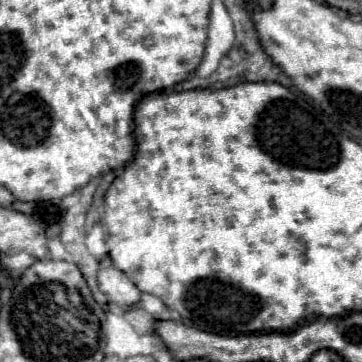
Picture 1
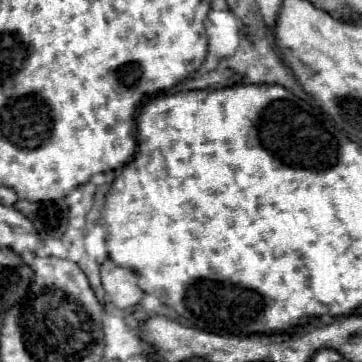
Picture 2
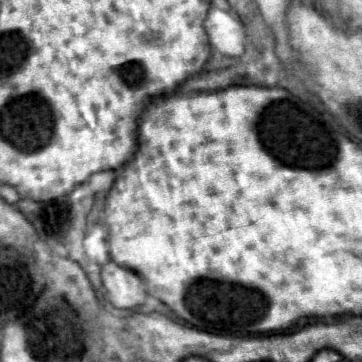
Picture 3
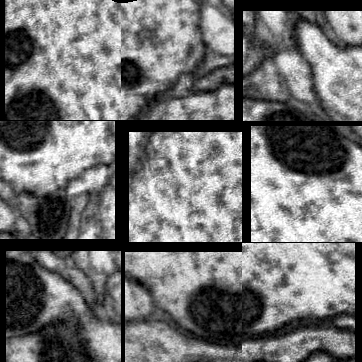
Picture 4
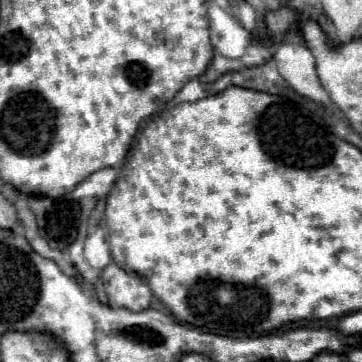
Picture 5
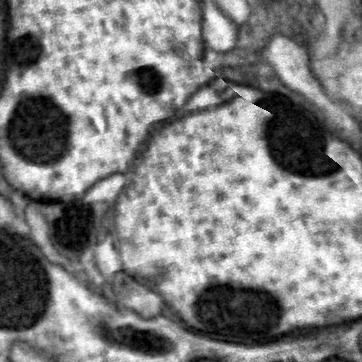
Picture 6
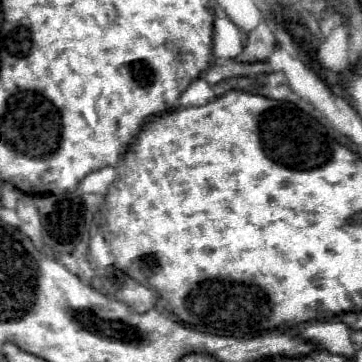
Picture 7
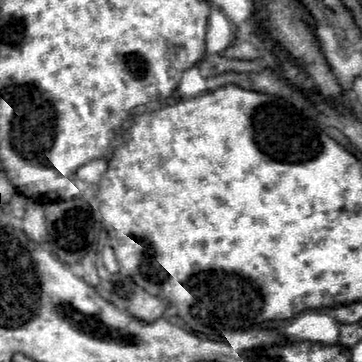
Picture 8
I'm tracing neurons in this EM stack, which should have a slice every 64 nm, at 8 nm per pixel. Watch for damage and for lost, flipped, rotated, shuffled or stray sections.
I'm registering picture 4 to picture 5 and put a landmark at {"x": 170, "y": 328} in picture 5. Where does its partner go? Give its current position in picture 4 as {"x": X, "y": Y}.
{"x": 174, "y": 338}

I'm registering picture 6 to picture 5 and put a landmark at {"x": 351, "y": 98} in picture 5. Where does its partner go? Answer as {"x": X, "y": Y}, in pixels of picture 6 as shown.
{"x": 342, "y": 92}

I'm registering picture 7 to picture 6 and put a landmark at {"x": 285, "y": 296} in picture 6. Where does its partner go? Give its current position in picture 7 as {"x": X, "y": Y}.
{"x": 276, "y": 290}

